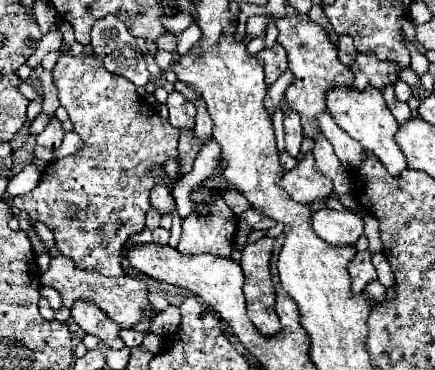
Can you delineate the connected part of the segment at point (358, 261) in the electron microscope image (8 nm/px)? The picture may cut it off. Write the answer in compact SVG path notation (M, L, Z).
M369 251L355 253L355 257L347 265L347 271L349 271L351 281L353 281L353 285L351 285L353 293L361 293L367 283L377 279L377 273L375 273L375 267L371 263L371 253Z

